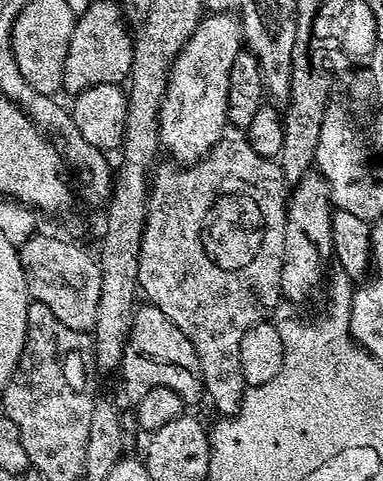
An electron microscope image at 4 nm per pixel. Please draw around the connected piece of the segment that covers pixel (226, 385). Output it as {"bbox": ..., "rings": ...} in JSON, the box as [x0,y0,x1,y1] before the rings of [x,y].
{"bbox":[137,136,289,416],"rings":[[[235,136],[239,138],[224,137],[220,142],[209,151],[209,160],[206,162],[215,162],[217,170],[221,170],[219,174],[219,184],[213,188],[213,194],[209,196],[207,204],[203,210],[147,210],[145,216],[145,228],[141,236],[141,244],[139,245],[139,263],[137,264],[137,276],[139,277],[137,286],[150,305],[156,306],[161,312],[165,312],[165,316],[169,320],[173,320],[173,324],[177,324],[177,328],[181,328],[181,332],[185,332],[185,336],[189,340],[189,344],[193,344],[193,348],[197,352],[197,360],[199,361],[199,376],[203,380],[203,389],[206,397],[211,397],[211,402],[220,411],[223,416],[230,416],[235,413],[240,398],[245,393],[245,383],[241,376],[241,368],[239,367],[239,345],[241,344],[241,336],[245,336],[245,332],[249,332],[249,328],[253,328],[253,324],[261,324],[268,321],[269,316],[275,310],[275,301],[280,301],[280,284],[284,251],[285,224],[287,212],[287,199],[289,197],[288,187],[283,181],[283,174],[279,171],[278,165],[272,159],[265,156],[257,156],[257,152],[253,152],[253,148],[248,144],[246,137]]]}

